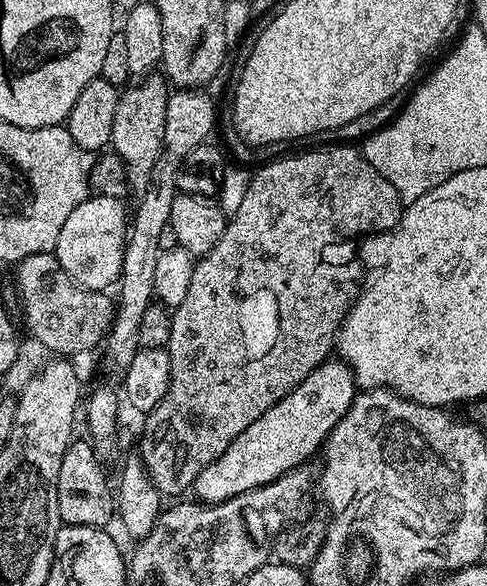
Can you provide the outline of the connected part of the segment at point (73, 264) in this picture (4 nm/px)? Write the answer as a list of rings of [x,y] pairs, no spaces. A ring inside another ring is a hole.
[[[90,196],[71,211],[59,231],[55,256],[70,281],[82,289],[105,291],[120,278],[127,240],[127,209],[125,213],[119,202],[116,196]]]

